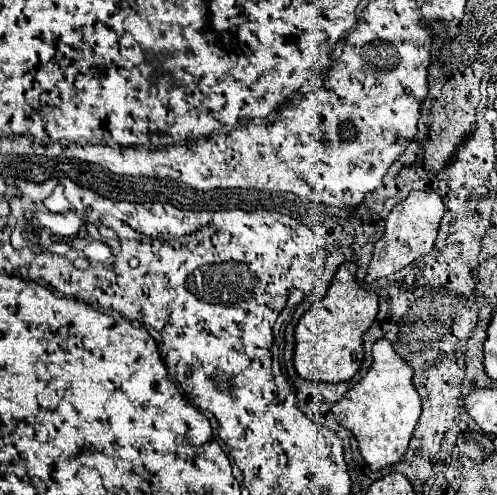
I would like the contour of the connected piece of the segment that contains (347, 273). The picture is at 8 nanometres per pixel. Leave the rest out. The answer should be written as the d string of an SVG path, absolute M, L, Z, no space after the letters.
M344 262L332 278L326 296L312 306L298 322L294 330L294 366L302 378L314 382L346 382L360 372L364 360L364 332L376 320L378 294L364 290L356 282L358 266Z

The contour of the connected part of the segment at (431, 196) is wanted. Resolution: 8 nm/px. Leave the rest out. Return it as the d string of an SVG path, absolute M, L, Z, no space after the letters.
M426 190L410 192L408 198L402 200L400 204L396 204L392 208L392 212L388 214L386 232L374 246L374 256L370 260L368 274L372 278L390 276L390 274L406 268L414 260L426 256L434 248L434 240L438 236L442 216L444 216L444 202L442 202L440 194L426 192Z

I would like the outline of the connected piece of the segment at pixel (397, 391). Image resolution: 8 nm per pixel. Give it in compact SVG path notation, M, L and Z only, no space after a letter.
M388 338L376 340L372 356L374 364L370 366L368 374L356 382L340 402L332 406L332 416L340 426L348 428L356 436L366 464L372 472L378 472L400 462L406 454L408 442L422 414L422 402L412 384L414 370L408 362L402 360L402 356L398 356L394 342Z

